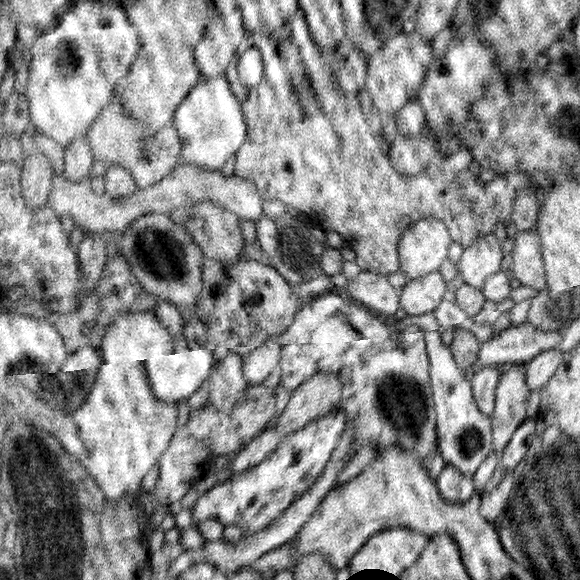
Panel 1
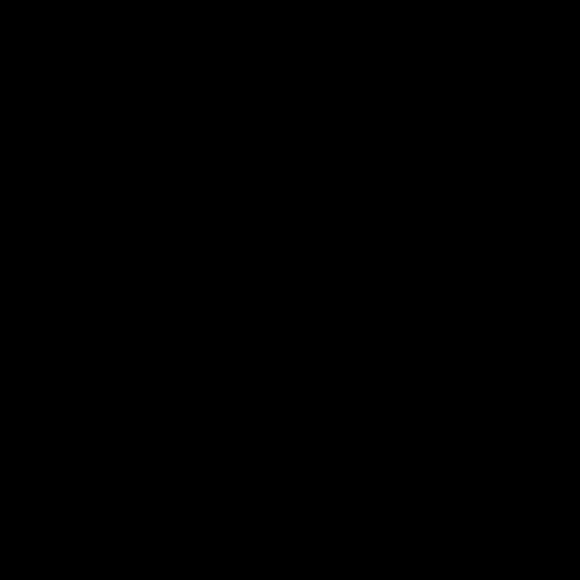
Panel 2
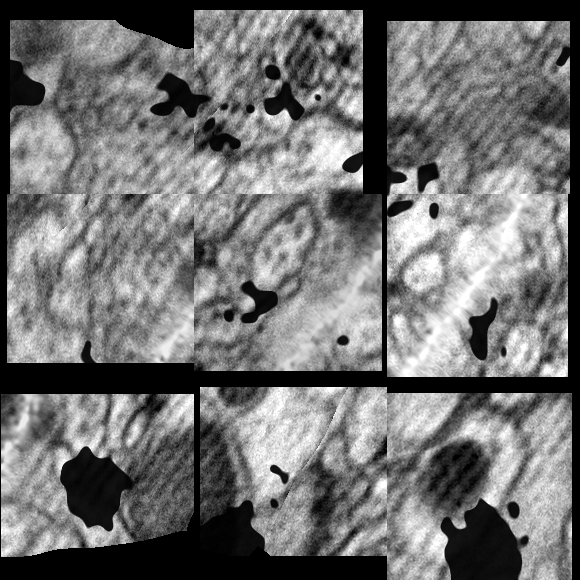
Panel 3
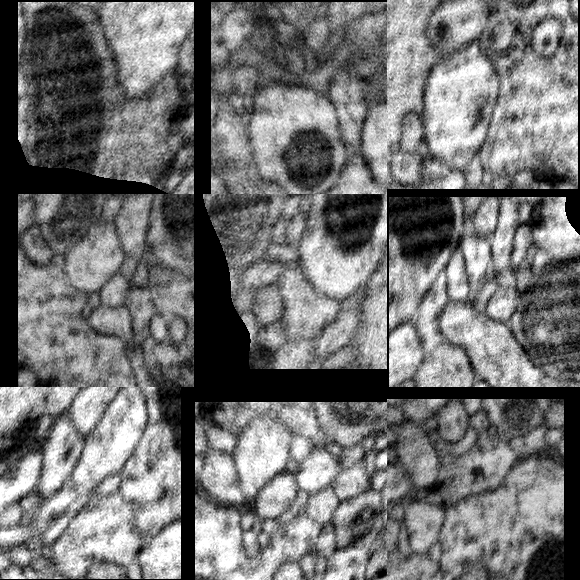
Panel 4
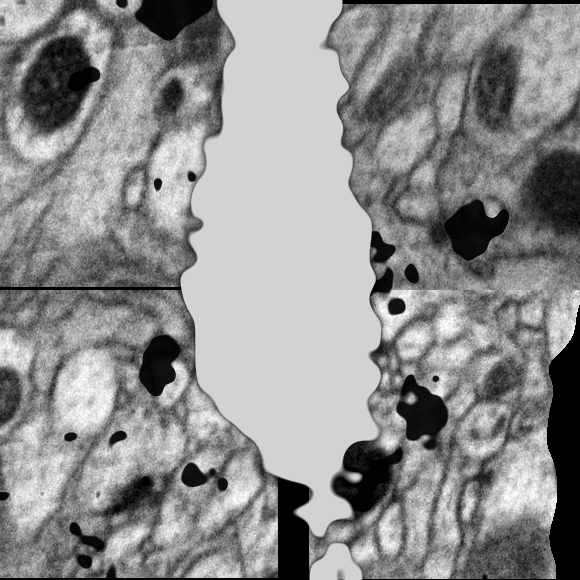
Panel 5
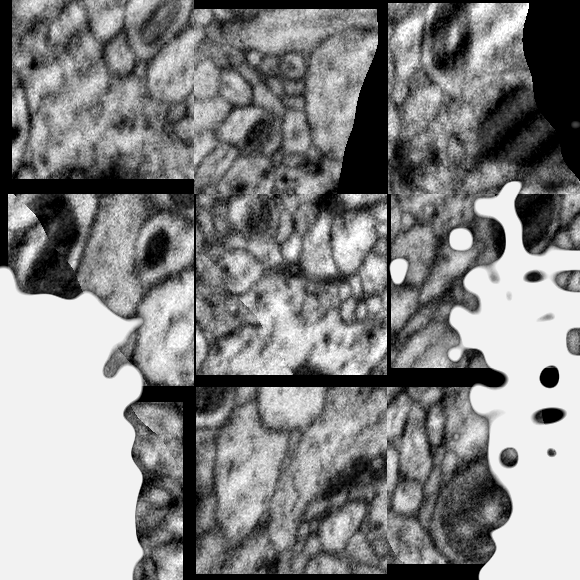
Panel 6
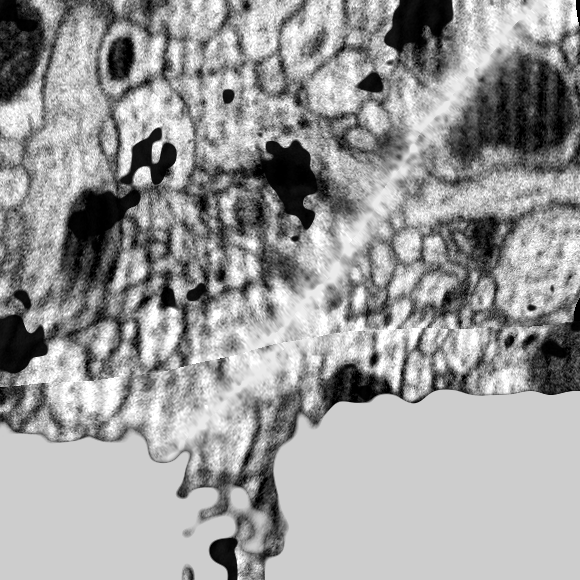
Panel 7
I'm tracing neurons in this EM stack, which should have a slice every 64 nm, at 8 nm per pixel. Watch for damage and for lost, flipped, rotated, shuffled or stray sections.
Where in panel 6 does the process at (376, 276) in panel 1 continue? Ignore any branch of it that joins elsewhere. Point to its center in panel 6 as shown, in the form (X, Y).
(318, 261)

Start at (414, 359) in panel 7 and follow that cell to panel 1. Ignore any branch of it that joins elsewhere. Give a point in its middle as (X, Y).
(466, 348)

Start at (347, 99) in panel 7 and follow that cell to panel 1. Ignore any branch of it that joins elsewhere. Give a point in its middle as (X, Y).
(394, 74)

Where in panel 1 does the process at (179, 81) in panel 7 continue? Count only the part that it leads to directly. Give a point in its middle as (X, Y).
(309, 148)

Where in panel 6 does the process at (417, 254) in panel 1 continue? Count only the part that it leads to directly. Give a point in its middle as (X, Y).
(354, 236)

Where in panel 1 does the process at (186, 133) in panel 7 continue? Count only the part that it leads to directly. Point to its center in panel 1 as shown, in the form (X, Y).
(211, 121)

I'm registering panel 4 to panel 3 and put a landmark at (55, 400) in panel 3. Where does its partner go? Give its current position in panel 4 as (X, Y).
(455, 204)

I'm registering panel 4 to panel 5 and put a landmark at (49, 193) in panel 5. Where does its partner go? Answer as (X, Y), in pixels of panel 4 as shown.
(345, 331)

